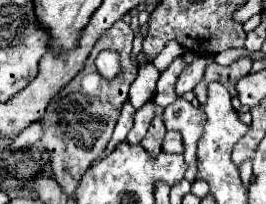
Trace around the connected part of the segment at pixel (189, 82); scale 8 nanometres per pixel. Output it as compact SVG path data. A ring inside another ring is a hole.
M194 55L192 63L182 71L182 75L180 75L178 83L176 83L176 93L182 95L186 91L192 91L198 85L198 81L204 77L204 69L212 61L214 61L214 57L198 57L198 55Z

